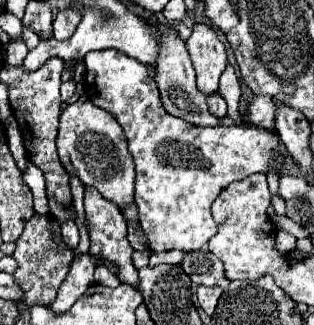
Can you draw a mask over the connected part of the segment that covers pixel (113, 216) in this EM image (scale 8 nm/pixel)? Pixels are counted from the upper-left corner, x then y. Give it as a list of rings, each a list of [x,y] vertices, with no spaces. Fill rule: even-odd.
[[[84,187],[84,189],[86,189],[84,191],[84,209],[86,209],[88,235],[90,235],[90,253],[94,257],[106,259],[112,265],[116,265],[116,269],[118,269],[116,277],[122,283],[138,285],[138,273],[136,273],[136,267],[132,265],[132,253],[134,253],[134,249],[130,247],[130,241],[128,241],[128,227],[126,227],[124,215],[116,207],[116,203],[110,203],[98,191],[94,191],[92,187]]]

